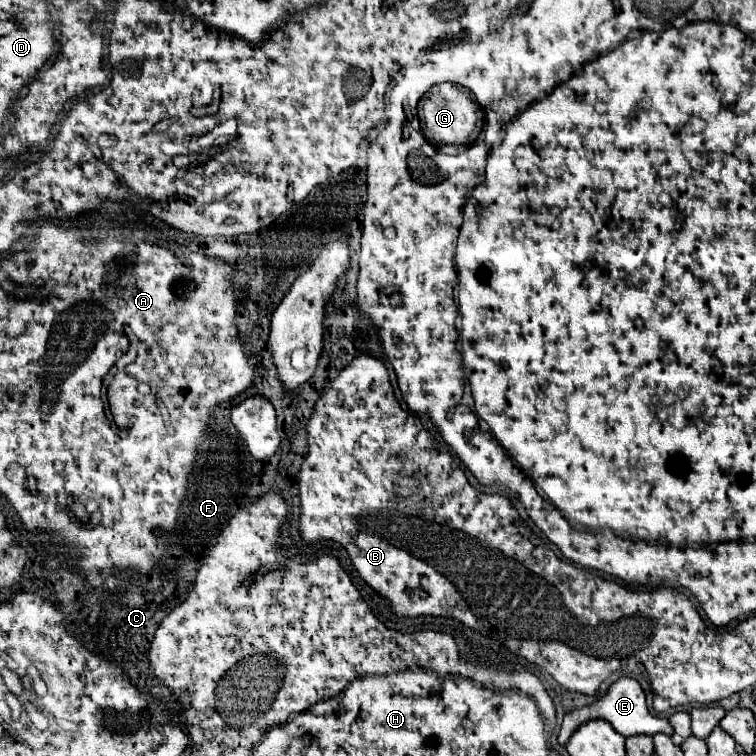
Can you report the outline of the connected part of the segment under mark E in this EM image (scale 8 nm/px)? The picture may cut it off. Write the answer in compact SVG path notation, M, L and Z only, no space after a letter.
M619 678L615 684L609 686L607 694L605 694L601 700L597 700L597 702L593 702L593 704L589 704L589 706L577 708L577 710L573 710L573 712L567 712L565 718L563 718L563 724L561 724L559 744L565 746L567 740L569 740L569 736L571 736L583 722L593 720L593 718L603 718L603 720L607 720L607 722L609 722L619 734L623 734L623 736L635 736L635 734L653 736L653 734L657 734L657 732L663 732L663 734L669 734L669 736L673 734L673 726L671 726L665 718L657 718L657 716L653 716L653 714L649 712L647 702L645 702L645 694L643 694L639 682L633 680L633 678Z

